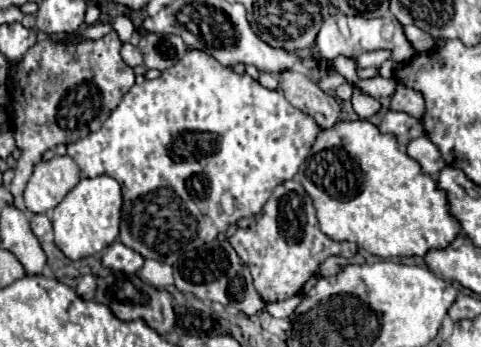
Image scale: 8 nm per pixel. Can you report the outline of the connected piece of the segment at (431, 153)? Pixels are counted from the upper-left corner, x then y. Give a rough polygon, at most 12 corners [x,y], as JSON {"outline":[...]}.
{"outline":[[426,135],[410,141],[408,155],[434,177],[444,159]]}

